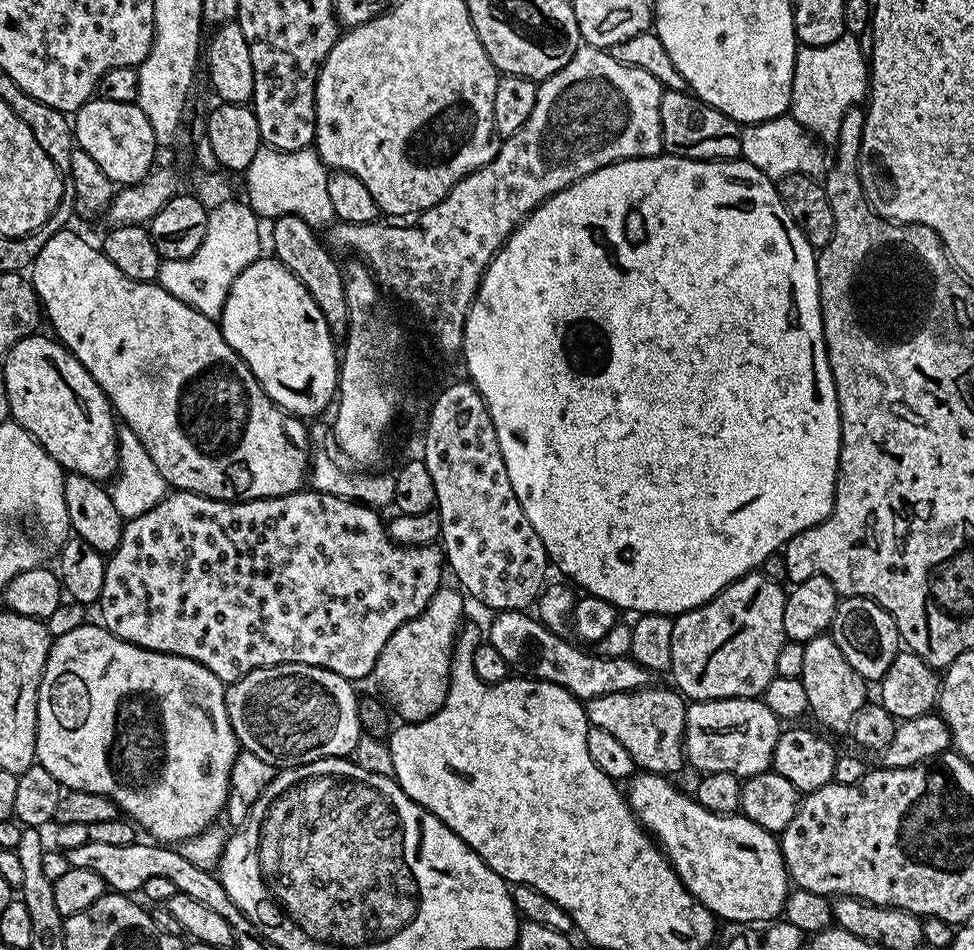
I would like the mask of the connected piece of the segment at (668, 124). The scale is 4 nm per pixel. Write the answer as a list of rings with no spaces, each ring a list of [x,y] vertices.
[[[664,90],[660,93],[658,118],[662,122],[663,151],[687,160],[735,160],[742,150],[742,128],[722,110],[702,102],[691,91]]]

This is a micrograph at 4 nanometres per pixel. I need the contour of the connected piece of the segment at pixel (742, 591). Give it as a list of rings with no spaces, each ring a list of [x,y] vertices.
[[[762,571],[748,572],[735,580],[700,608],[681,612],[672,621],[671,683],[681,696],[692,702],[702,700],[750,700],[763,697],[766,686],[777,676],[776,663],[786,637],[784,635],[784,598],[786,592]]]

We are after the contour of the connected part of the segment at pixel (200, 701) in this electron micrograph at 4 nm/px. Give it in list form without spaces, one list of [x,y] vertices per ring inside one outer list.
[[[87,622],[77,629],[70,630],[68,634],[55,637],[52,641],[52,649],[48,651],[48,661],[44,667],[38,694],[37,761],[46,770],[50,770],[50,774],[54,774],[54,778],[65,789],[102,794],[107,800],[114,801],[117,809],[131,820],[137,829],[144,831],[145,828],[152,835],[149,837],[153,841],[165,846],[179,845],[181,841],[199,835],[214,823],[219,817],[216,815],[223,810],[228,798],[230,799],[232,763],[236,760],[238,745],[226,710],[225,691],[225,681],[219,680],[210,670],[206,670],[206,666],[190,658],[139,648],[110,634],[99,623]]]

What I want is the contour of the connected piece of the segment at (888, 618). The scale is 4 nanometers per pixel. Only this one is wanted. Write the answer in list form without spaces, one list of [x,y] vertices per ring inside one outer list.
[[[845,596],[837,603],[830,629],[832,641],[842,650],[842,658],[865,682],[878,682],[886,674],[890,662],[902,651],[900,631],[894,618],[881,604],[867,596]]]

